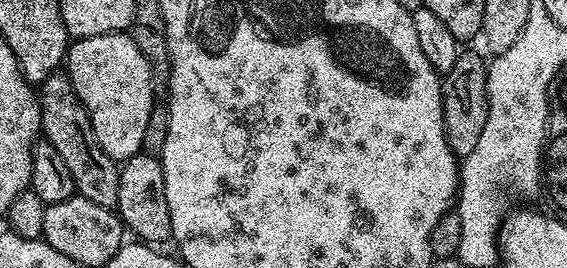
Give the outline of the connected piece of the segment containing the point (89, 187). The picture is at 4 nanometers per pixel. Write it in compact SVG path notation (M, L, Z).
M55 71L39 86L40 129L44 139L53 144L53 148L65 161L73 175L76 193L107 209L116 209L119 205L119 166L96 142L92 132L87 109L80 102L71 78L62 71Z

